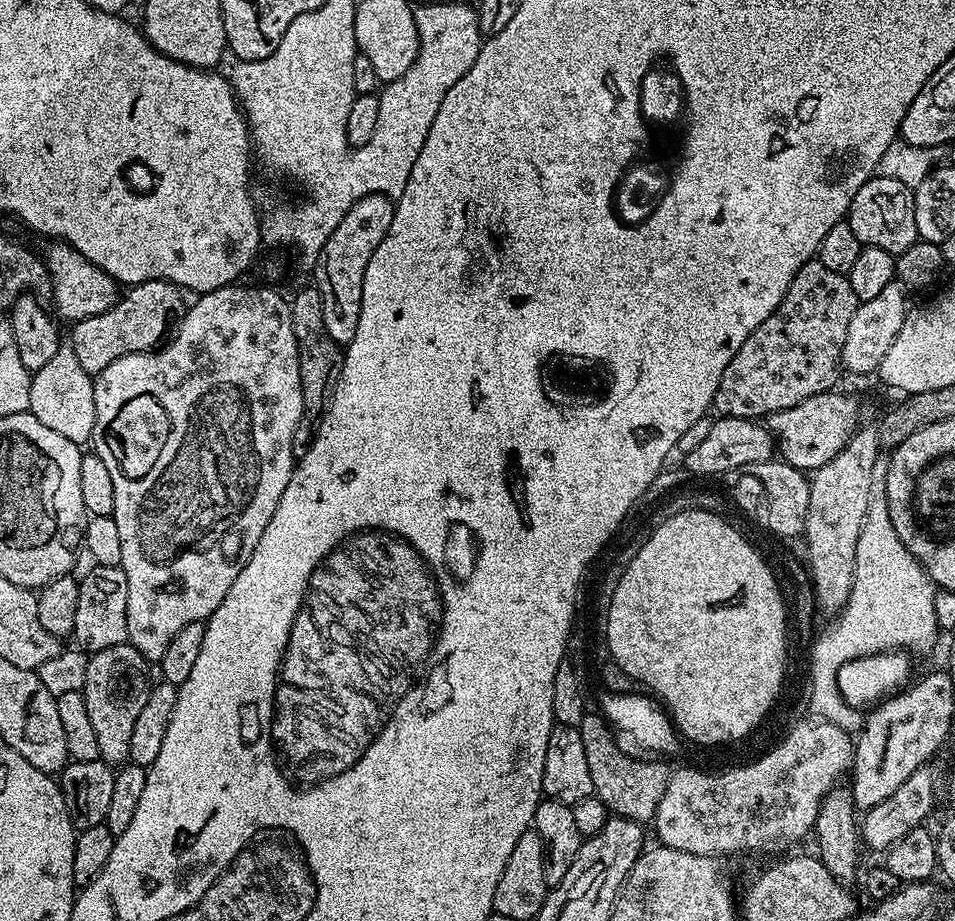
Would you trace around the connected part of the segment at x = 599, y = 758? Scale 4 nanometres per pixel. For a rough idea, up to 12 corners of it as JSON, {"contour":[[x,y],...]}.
{"contour":[[612,724],[579,730],[593,793],[609,813],[655,821],[670,768],[624,753]]}

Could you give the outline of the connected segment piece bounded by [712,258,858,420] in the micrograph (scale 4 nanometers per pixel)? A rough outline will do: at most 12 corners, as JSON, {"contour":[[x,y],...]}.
{"contour":[[818,258],[722,370],[712,408],[829,391],[857,307]]}

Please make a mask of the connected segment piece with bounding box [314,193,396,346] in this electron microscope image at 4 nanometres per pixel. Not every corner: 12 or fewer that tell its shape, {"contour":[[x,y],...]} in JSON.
{"contour":[[355,202],[316,258],[326,334],[347,346],[396,205]]}

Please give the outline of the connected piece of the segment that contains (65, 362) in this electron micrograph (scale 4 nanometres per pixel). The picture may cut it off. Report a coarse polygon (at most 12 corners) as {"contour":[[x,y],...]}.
{"contour":[[62,346],[31,375],[29,411],[91,441],[95,381]]}

